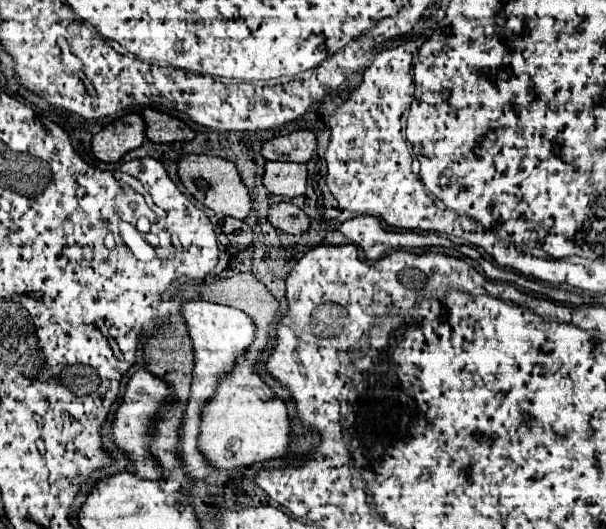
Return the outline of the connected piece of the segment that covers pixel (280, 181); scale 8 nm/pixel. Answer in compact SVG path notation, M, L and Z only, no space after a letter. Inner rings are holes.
M267 162L263 172L263 186L283 198L295 198L305 194L307 168L305 164L289 164L289 162Z

